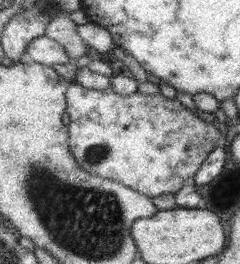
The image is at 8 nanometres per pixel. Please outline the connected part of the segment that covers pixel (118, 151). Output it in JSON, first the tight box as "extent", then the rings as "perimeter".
{"extent":[67,81,224,199],"perimeter":[[[73,81],[67,91],[67,104],[71,152],[80,163],[80,168],[106,179],[120,181],[152,199],[168,193],[178,194],[186,185],[194,182],[204,161],[216,146],[222,144],[224,137],[223,125],[206,123],[176,98],[170,100],[162,94],[146,96],[136,92],[120,95],[111,87],[98,91]]]}

